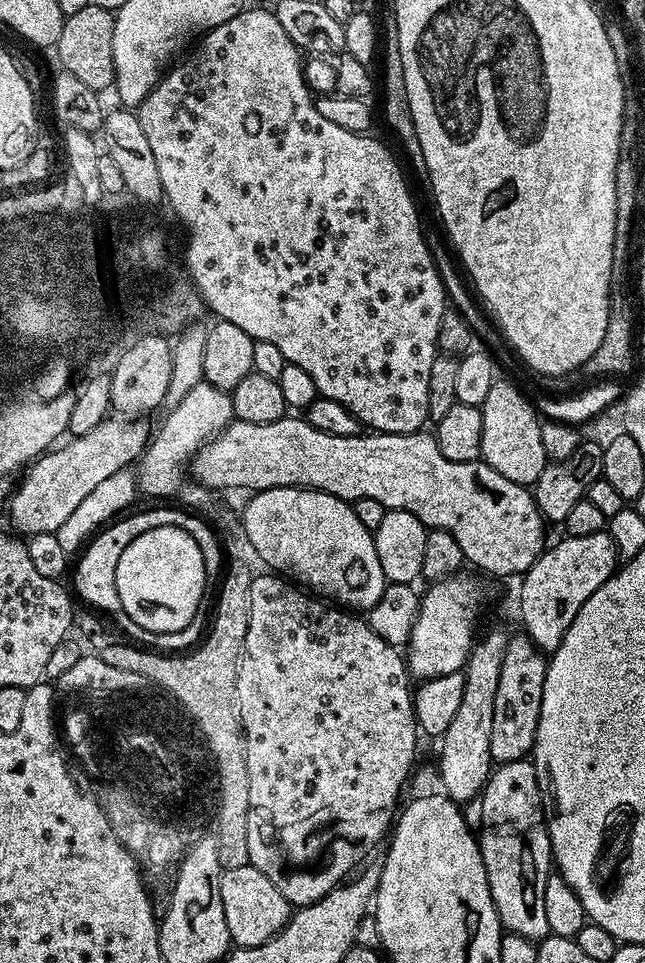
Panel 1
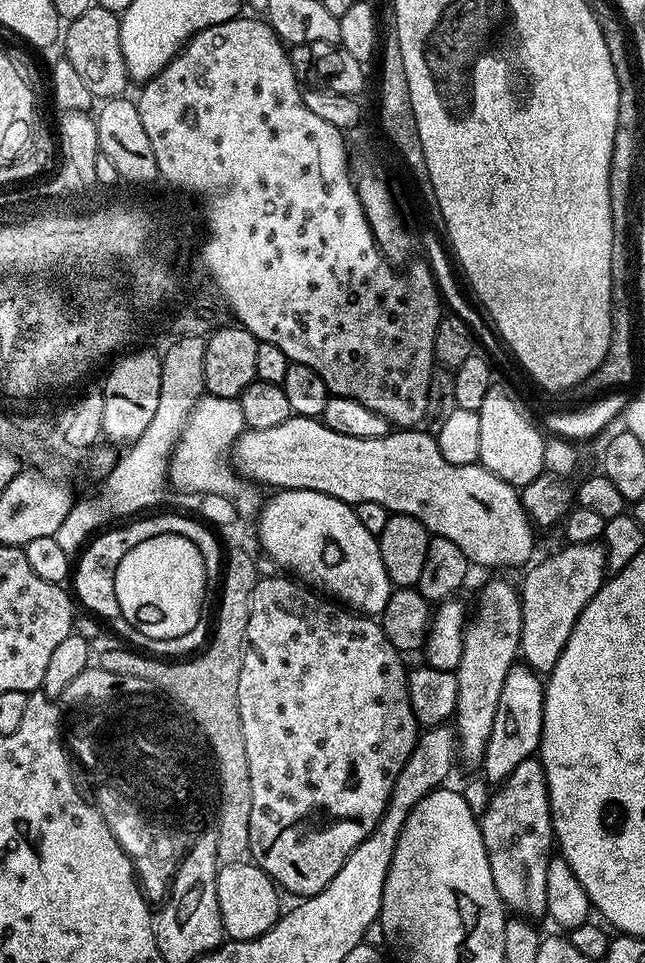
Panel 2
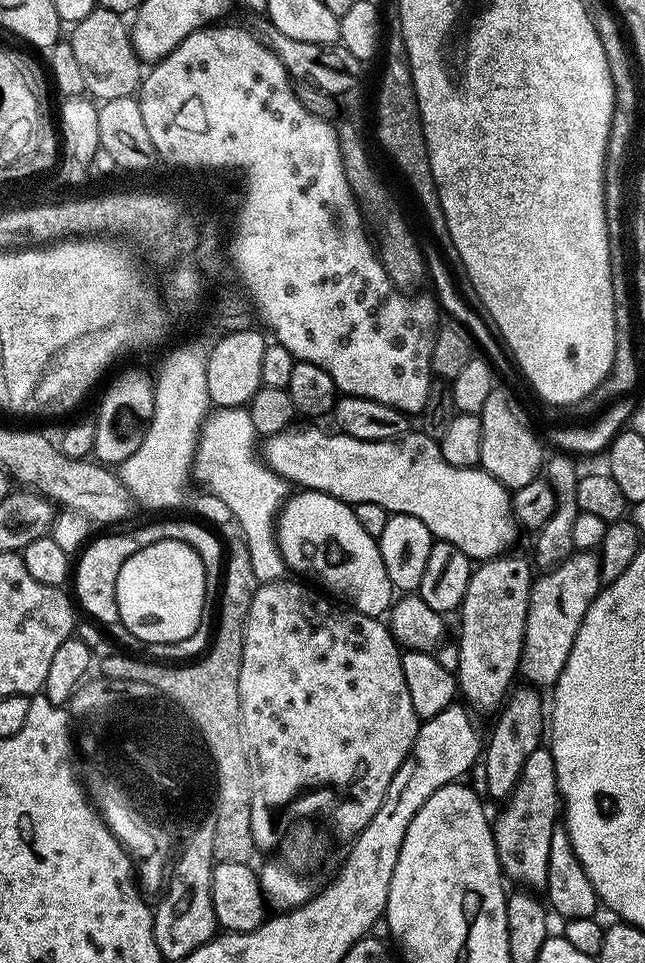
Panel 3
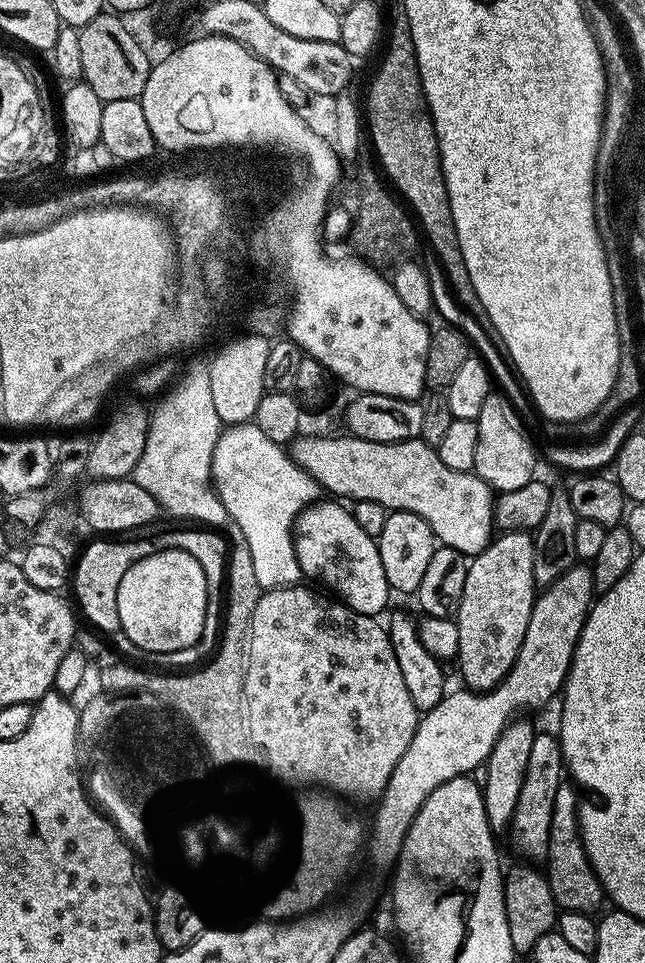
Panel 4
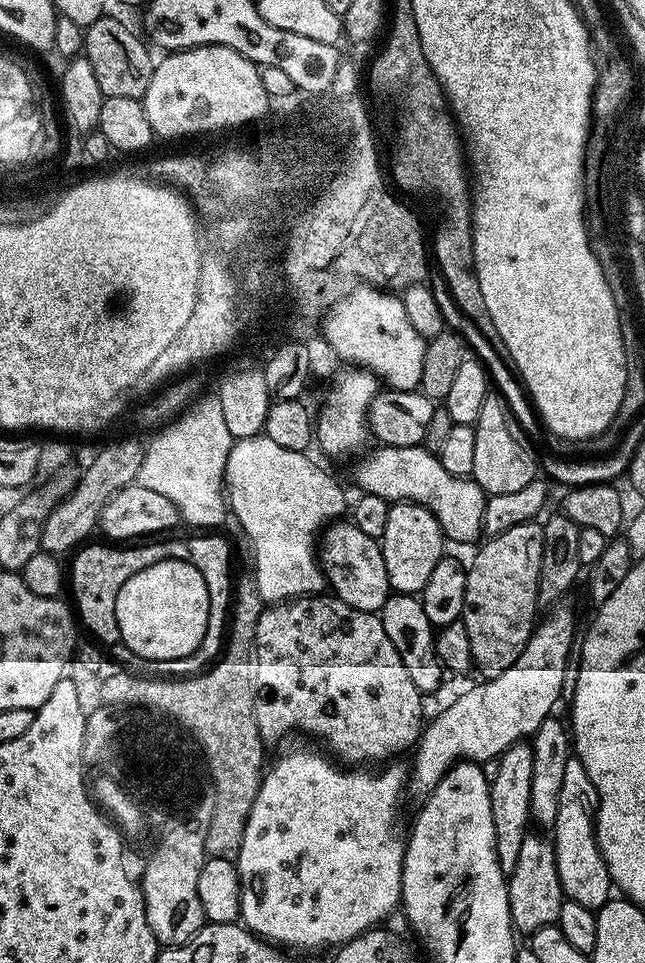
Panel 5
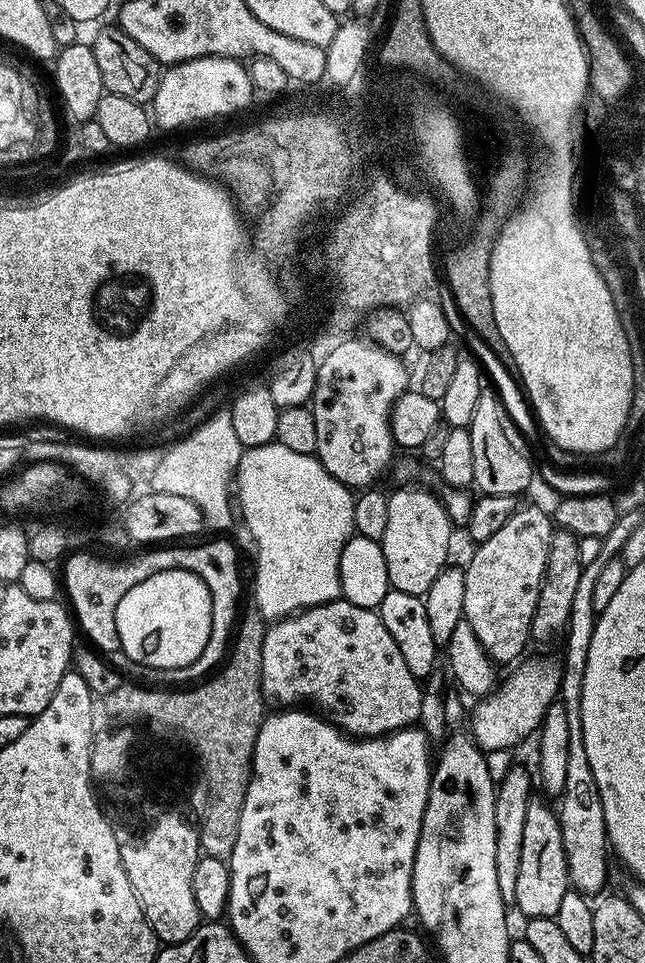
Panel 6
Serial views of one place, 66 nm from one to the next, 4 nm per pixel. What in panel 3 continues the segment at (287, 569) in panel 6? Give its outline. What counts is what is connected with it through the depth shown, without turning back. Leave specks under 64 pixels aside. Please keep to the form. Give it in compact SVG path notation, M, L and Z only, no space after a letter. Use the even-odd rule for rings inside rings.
M247 407L216 408L205 420L196 456L192 459L192 476L195 483L197 480L209 492L207 495L211 499L224 504L225 513L242 530L256 581L268 584L281 579L286 565L276 545L276 518L290 496L290 485L264 463Z

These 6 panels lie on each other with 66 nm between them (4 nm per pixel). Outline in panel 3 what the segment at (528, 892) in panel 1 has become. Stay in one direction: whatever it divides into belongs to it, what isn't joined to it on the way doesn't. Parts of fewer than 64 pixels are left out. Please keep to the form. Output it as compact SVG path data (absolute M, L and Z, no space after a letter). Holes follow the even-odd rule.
M541 746L534 750L534 754L530 754L530 758L526 758L526 766L522 766L522 774L511 796L503 801L501 808L504 809L492 824L500 867L509 881L517 880L520 883L517 885L528 890L540 890L545 887L551 834L557 827L558 809L561 804L552 749Z

